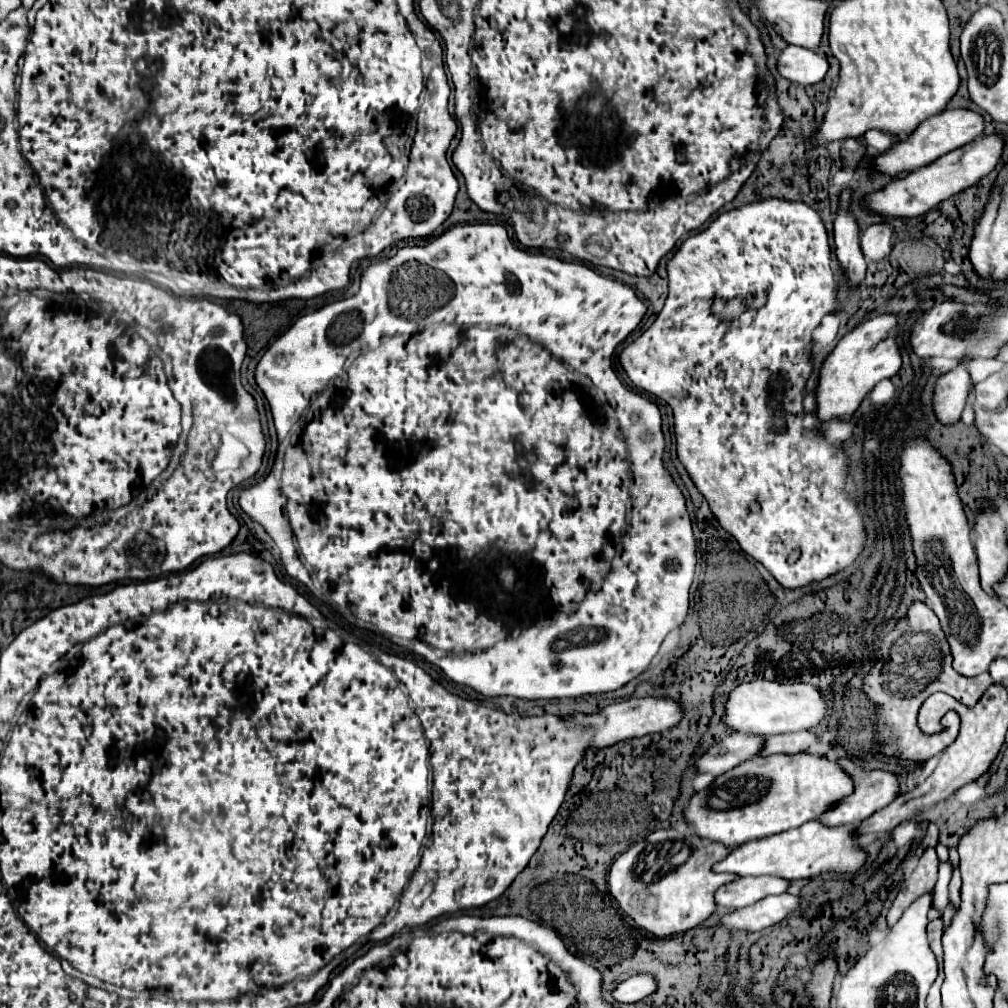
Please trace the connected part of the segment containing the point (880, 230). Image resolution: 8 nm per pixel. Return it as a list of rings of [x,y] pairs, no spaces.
[[[872,223],[862,235],[862,251],[870,259],[882,259],[892,251],[894,241],[896,233],[892,223]]]

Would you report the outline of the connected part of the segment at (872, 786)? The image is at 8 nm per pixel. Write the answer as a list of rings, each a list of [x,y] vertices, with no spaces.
[[[842,757],[838,761],[840,761],[840,765],[844,765],[846,771],[850,771],[856,789],[854,789],[854,793],[850,797],[844,797],[830,811],[826,811],[824,815],[820,815],[818,821],[826,823],[826,825],[856,825],[856,823],[862,823],[864,819],[868,819],[870,815],[874,815],[876,811],[884,809],[888,803],[892,803],[902,793],[900,777],[898,775],[888,773],[888,771],[866,771],[856,761],[852,761],[848,757]]]

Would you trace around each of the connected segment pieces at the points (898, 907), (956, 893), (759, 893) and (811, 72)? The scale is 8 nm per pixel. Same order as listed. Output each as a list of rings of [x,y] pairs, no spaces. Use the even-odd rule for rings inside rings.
[[[926,849],[924,855],[918,861],[918,867],[912,871],[912,875],[902,883],[890,911],[888,919],[900,919],[900,915],[914,903],[924,893],[934,895],[934,885],[938,879],[938,865],[940,859],[934,849]]]
[[[954,869],[952,881],[950,881],[950,903],[954,903],[956,909],[960,905],[960,871],[958,869]]]
[[[740,877],[716,891],[716,905],[728,909],[742,909],[754,905],[762,897],[778,895],[788,889],[790,881],[782,877]]]
[[[788,45],[778,57],[778,71],[798,85],[820,83],[828,73],[828,59],[806,47]]]

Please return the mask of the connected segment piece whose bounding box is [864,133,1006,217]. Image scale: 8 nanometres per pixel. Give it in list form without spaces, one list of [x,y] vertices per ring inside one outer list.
[[[992,133],[992,135],[982,135],[976,137],[974,141],[966,143],[964,147],[946,153],[944,157],[936,159],[934,163],[912,171],[904,179],[896,179],[890,185],[886,185],[882,191],[876,191],[872,195],[864,197],[864,205],[880,215],[890,215],[890,217],[920,217],[934,209],[940,201],[950,199],[952,195],[960,193],[962,189],[974,185],[982,177],[994,171],[998,165],[1002,151],[1004,151],[1004,135],[1002,133]]]

